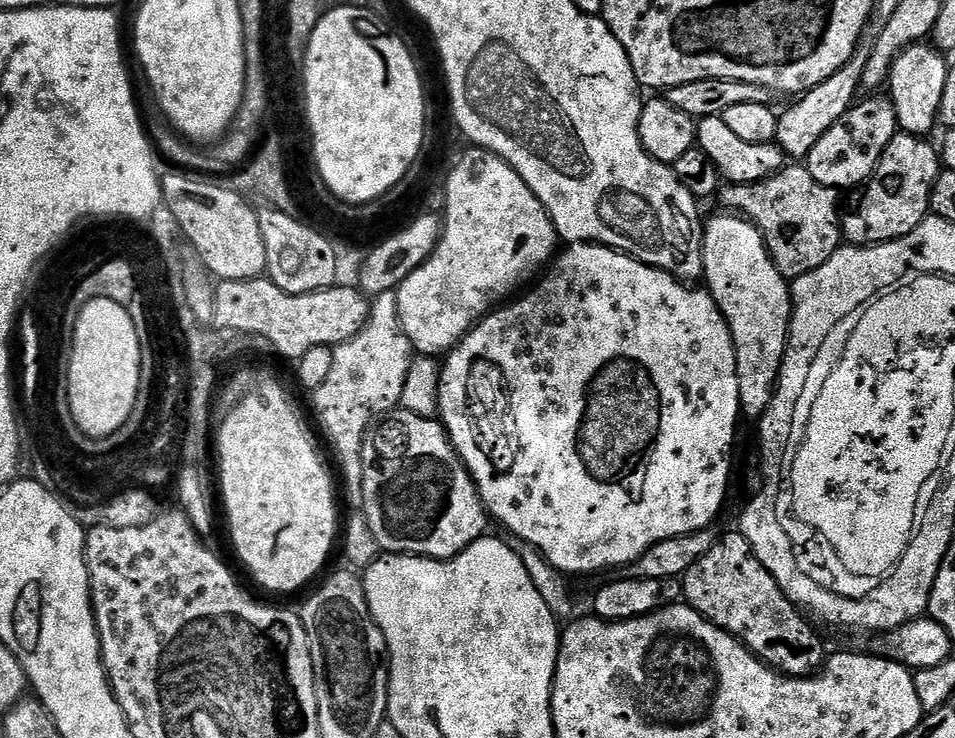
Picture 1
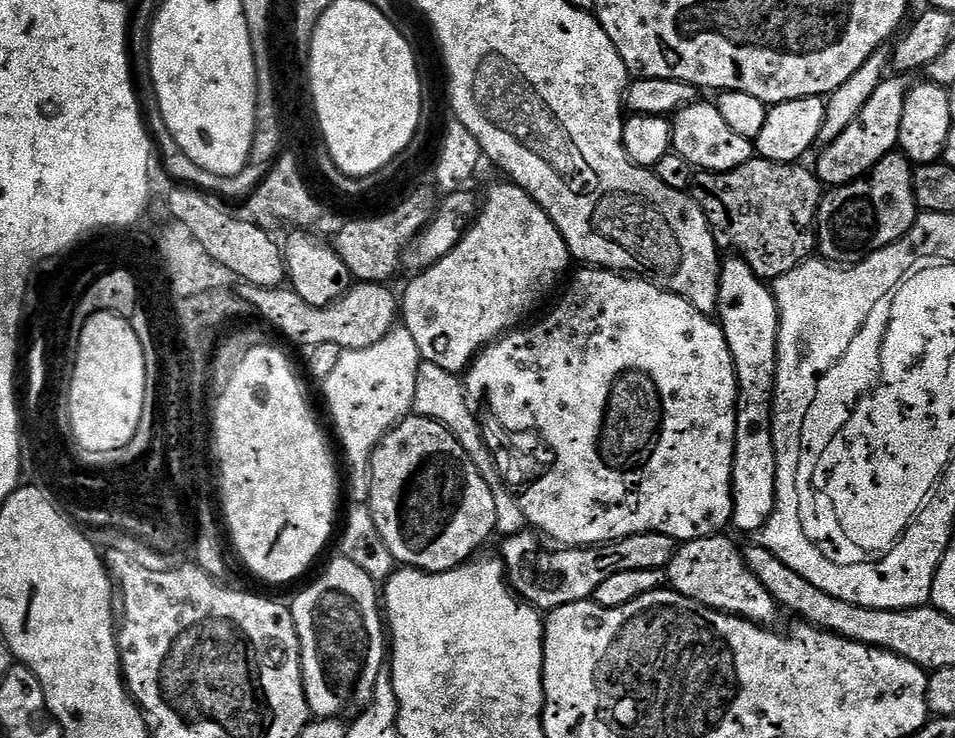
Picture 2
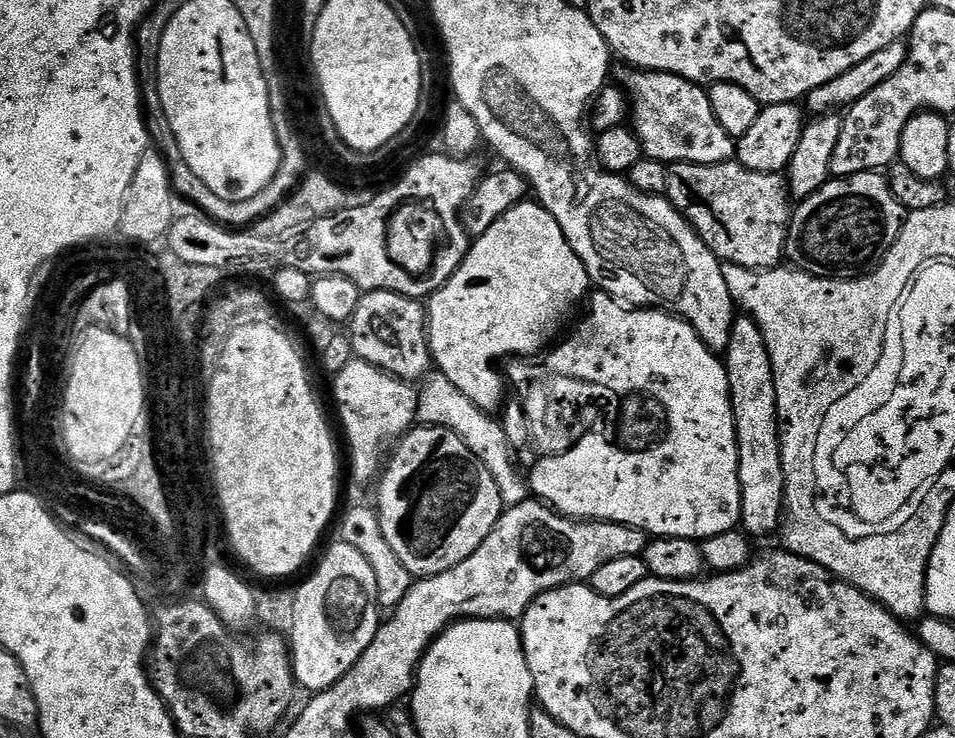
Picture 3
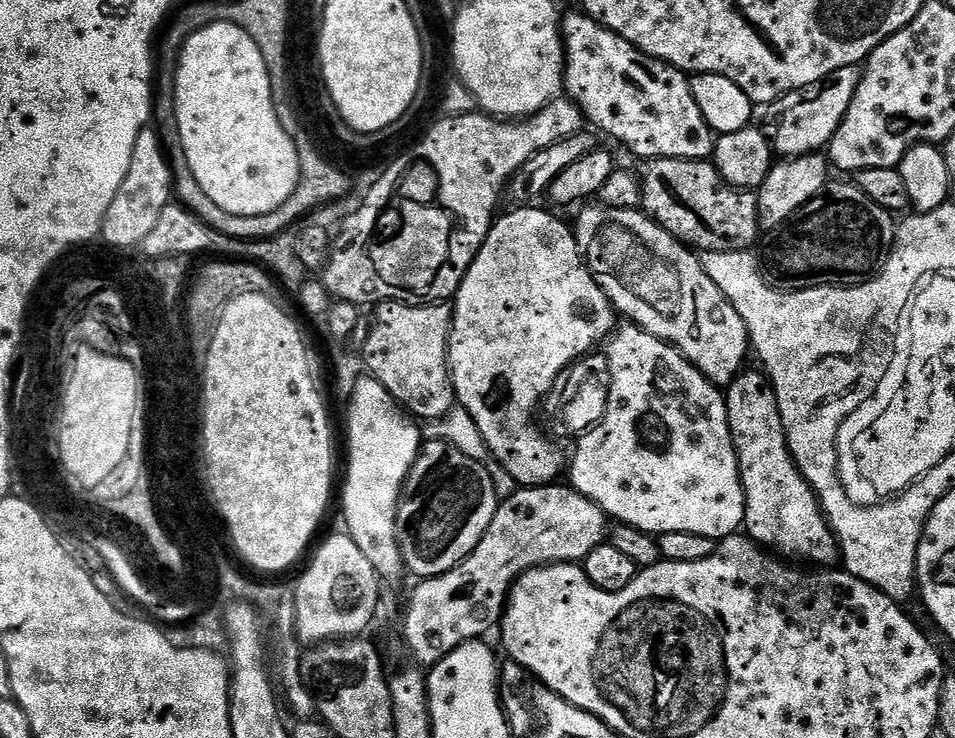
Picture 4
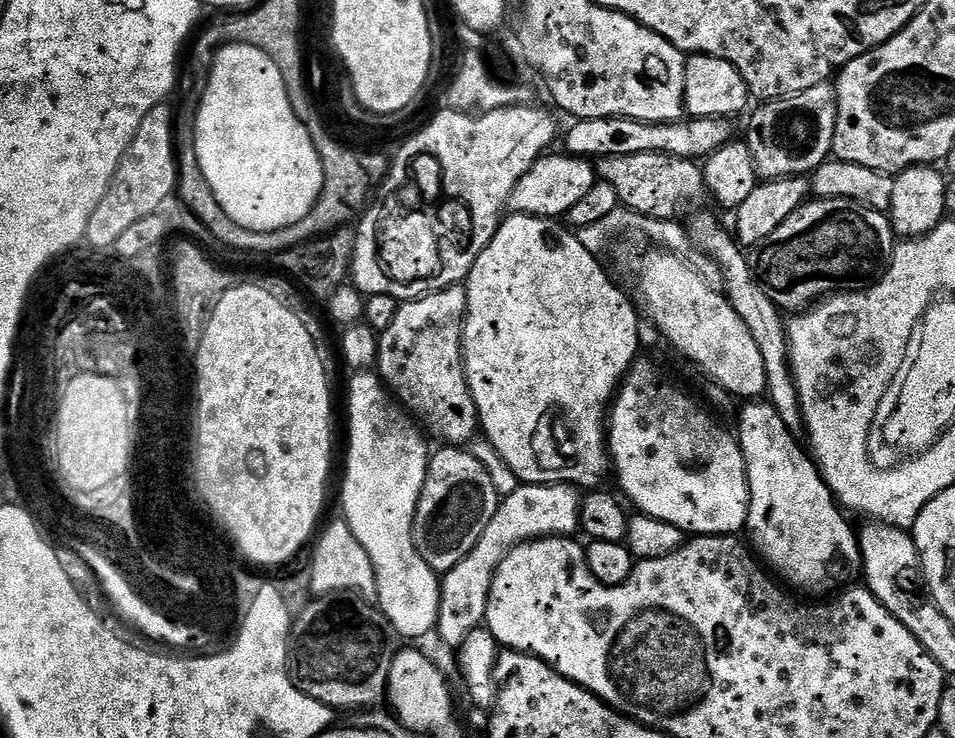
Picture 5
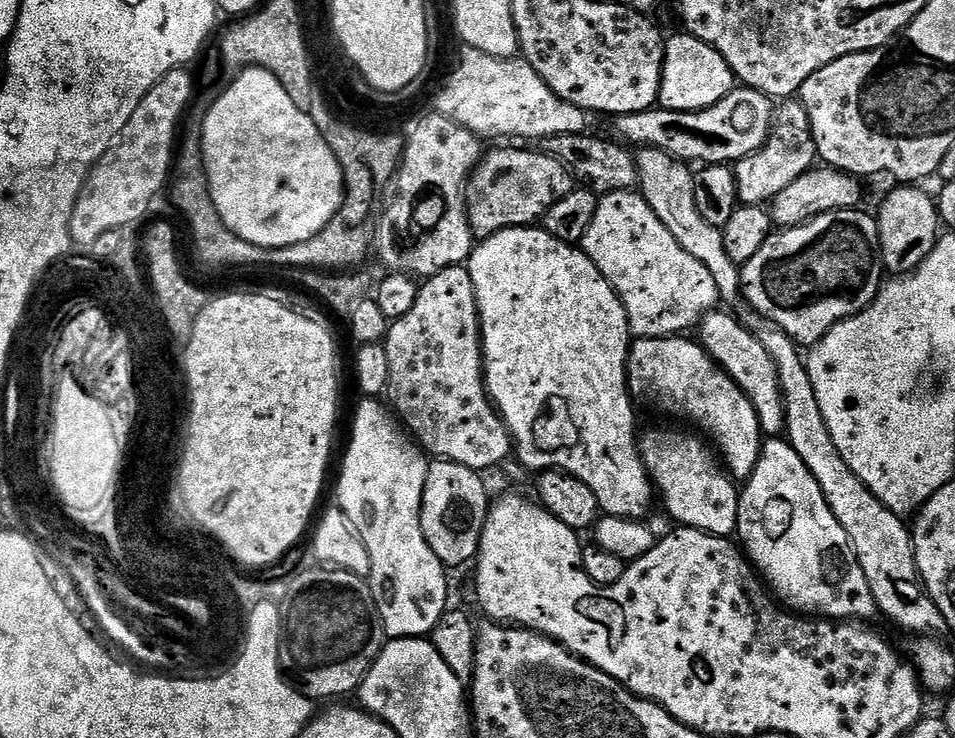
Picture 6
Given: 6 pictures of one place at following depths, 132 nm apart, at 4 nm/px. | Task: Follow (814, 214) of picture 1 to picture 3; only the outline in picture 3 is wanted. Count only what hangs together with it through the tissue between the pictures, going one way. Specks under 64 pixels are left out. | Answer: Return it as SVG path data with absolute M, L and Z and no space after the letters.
M738 162L726 164L667 165L666 195L671 204L690 222L720 261L743 268L763 270L777 267L785 259L784 243L788 240L788 221L794 211L785 177L779 172L762 174L746 170Z

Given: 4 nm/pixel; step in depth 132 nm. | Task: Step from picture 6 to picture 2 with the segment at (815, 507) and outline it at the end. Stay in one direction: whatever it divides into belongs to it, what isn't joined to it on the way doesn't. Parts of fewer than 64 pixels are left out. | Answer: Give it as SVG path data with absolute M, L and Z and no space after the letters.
M739 258L725 259L720 269L720 289L718 290L718 323L724 331L724 337L728 343L728 349L734 362L736 371L736 449L732 459L732 524L740 532L759 533L764 524L770 518L770 514L776 505L776 451L774 450L774 438L772 437L772 395L776 393L776 351L778 350L778 330L780 329L780 315L776 299L772 297L772 289L759 276L750 270L745 260Z

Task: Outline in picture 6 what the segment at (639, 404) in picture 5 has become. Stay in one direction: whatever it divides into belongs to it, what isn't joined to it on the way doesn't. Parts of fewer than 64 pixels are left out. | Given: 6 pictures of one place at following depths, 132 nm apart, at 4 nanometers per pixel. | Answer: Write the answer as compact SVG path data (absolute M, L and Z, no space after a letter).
M648 432L645 436L643 433L639 441L640 456L644 459L648 476L653 482L659 499L660 496L664 499L664 508L676 519L677 525L697 528L703 532L709 532L712 536L728 538L735 533L738 522L738 506L740 505L738 484L726 471L717 453L699 435L696 436L687 436L684 432Z

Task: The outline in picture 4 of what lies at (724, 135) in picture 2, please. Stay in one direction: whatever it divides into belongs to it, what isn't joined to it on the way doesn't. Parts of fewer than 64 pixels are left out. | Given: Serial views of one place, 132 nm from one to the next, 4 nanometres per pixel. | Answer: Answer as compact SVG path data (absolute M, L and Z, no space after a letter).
M577 10L569 16L565 15L562 20L562 35L564 38L564 51L566 53L566 67L564 69L564 87L567 95L572 101L583 109L585 117L589 121L592 120L605 132L608 136L613 136L620 144L625 144L634 155L640 156L644 160L657 160L658 158L682 158L683 160L708 160L714 152L714 133L712 127L706 122L706 118L702 118L702 110L698 110L698 102L694 102L694 94L692 93L692 85L689 77L685 73L679 72L674 66L670 66L666 62L662 62L653 56L647 56L645 52L638 46L631 44L624 36L620 36L616 32L606 26L602 26L594 17L585 14L583 11Z

